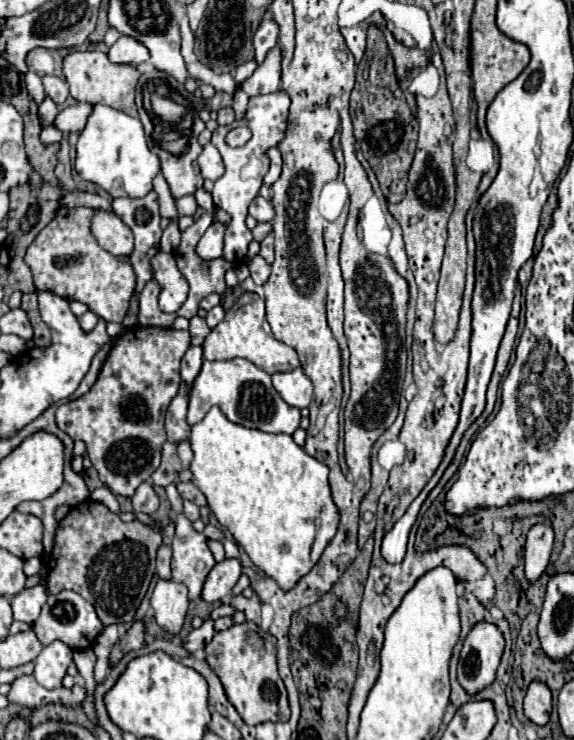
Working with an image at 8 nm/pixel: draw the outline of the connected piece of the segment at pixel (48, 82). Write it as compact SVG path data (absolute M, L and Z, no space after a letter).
M44 76L42 78L42 84L44 84L44 90L46 94L56 102L56 104L62 104L66 98L68 98L68 84L58 78L58 76Z

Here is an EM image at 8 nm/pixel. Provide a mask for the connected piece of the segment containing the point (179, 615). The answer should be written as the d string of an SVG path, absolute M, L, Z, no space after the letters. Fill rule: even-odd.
M158 580L154 594L150 598L154 608L154 618L162 630L176 636L186 620L188 610L188 590L184 584L176 584L172 580Z

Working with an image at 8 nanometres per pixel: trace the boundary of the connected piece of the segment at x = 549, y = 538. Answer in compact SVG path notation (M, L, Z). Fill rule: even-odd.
M538 522L530 528L526 540L526 578L536 582L546 570L554 544L554 528L548 522Z

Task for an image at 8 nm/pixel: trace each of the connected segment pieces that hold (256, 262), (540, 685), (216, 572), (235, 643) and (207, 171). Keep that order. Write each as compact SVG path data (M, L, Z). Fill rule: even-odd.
M256 256L252 260L252 264L250 264L250 276L252 276L254 284L258 284L258 286L262 286L262 284L268 282L268 278L270 278L270 266L266 264L266 260L262 256Z
M534 680L528 686L526 698L524 698L524 714L534 724L548 724L552 712L552 692L542 680Z
M226 558L226 560L218 562L206 578L202 598L210 604L220 602L222 598L226 598L230 594L230 590L238 582L240 574L242 574L242 566L240 566L238 558Z
M244 622L234 624L228 630L218 632L212 642L206 646L206 660L210 668L218 674L224 684L226 696L232 706L238 710L246 724L262 724L262 722L288 722L290 720L290 706L282 678L276 670L276 646L274 636L262 632L256 624ZM254 632L262 638L262 648L254 648L248 644L248 634Z
M206 144L202 154L198 156L198 166L202 170L202 178L206 180L218 180L224 174L224 162L222 156L218 152L218 148L214 144Z

